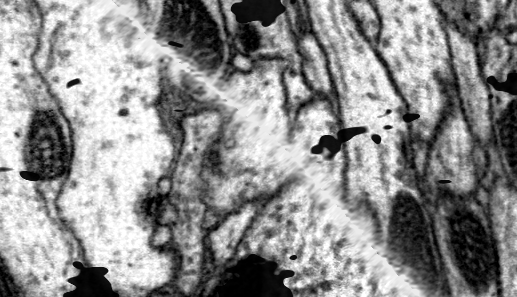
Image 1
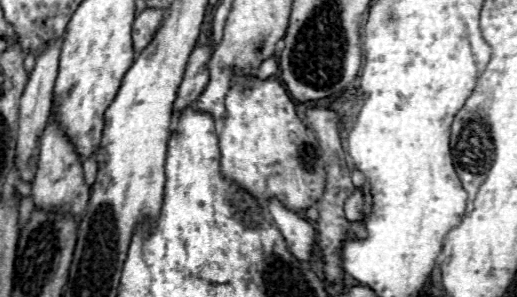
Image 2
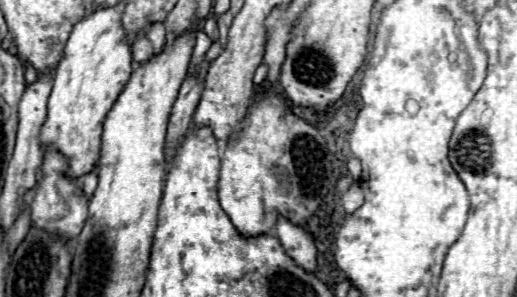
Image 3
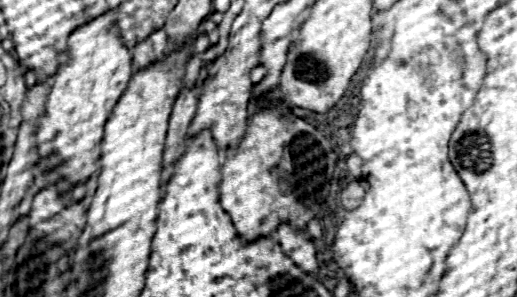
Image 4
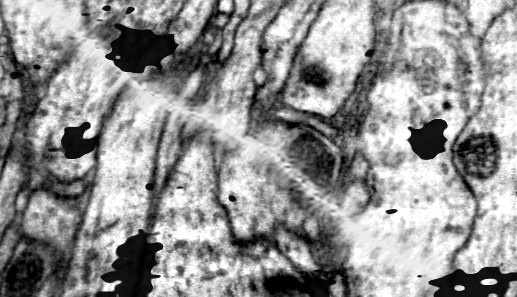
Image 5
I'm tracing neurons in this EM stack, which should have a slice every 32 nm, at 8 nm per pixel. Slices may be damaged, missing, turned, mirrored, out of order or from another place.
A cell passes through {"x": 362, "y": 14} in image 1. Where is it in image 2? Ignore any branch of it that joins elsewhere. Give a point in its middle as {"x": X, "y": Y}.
{"x": 142, "y": 31}

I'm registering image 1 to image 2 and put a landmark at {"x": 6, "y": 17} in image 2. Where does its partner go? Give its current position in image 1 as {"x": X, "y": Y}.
{"x": 504, "y": 11}

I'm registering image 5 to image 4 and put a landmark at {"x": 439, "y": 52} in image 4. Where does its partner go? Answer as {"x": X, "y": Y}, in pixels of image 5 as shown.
{"x": 443, "y": 56}

